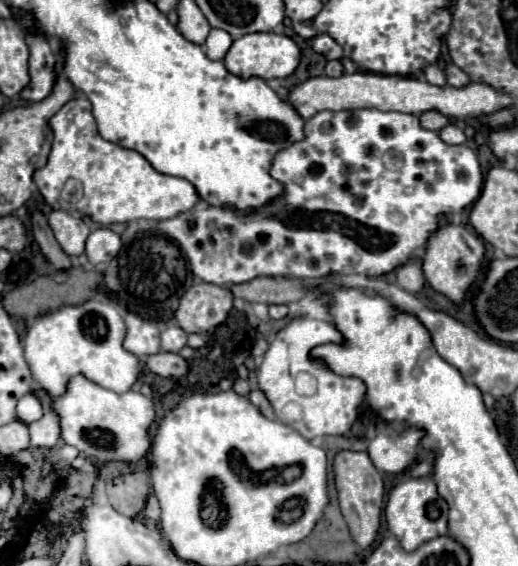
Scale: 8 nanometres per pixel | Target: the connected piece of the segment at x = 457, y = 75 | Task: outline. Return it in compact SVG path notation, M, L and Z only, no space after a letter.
M448 63L446 69L444 69L444 73L446 73L446 81L450 85L454 85L454 87L462 87L462 85L466 85L470 81L468 75L460 67L456 67L454 63Z

